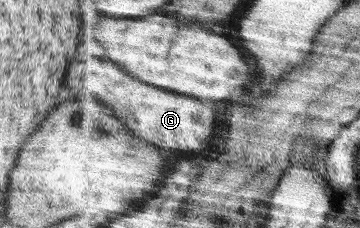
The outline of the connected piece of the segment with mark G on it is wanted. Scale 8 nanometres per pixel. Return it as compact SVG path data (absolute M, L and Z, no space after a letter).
M75 55L75 59L71 61L69 69L65 74L64 85L66 92L64 97L73 97L80 99L98 99L105 105L108 105L116 116L125 124L129 129L143 139L149 139L151 143L165 147L165 149L181 149L183 151L190 150L200 153L202 149L207 147L207 143L213 139L215 135L215 125L217 125L217 115L215 115L214 101L199 101L195 97L189 95L175 95L169 93L161 87L143 83L131 75L127 75L123 68L113 61L105 61L99 57L87 57L87 55Z

